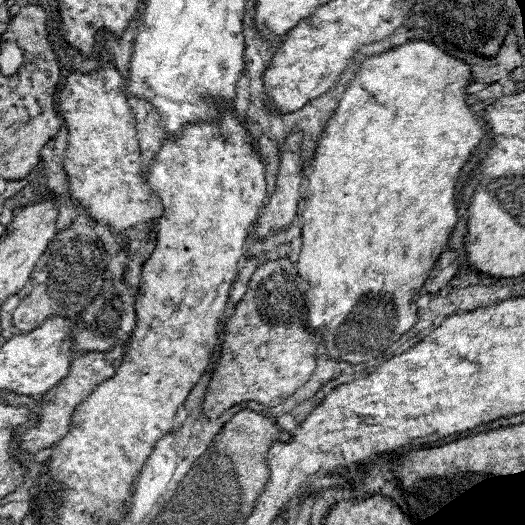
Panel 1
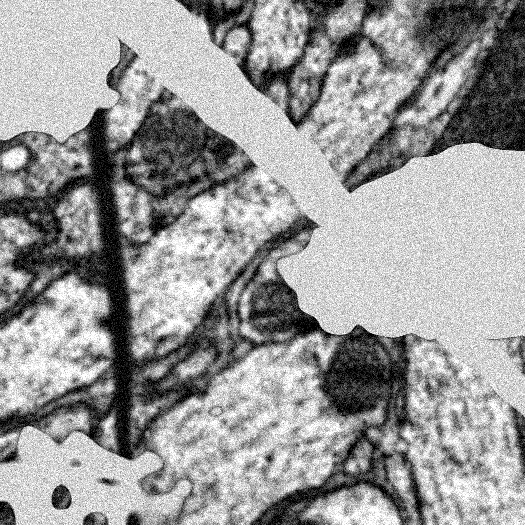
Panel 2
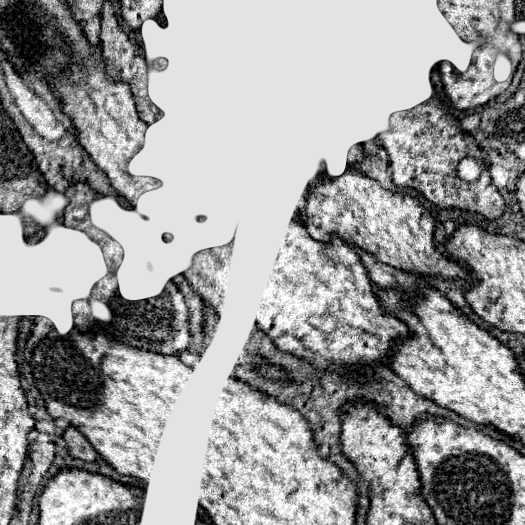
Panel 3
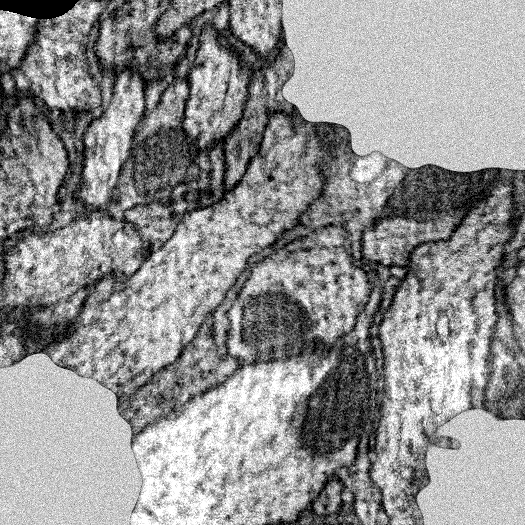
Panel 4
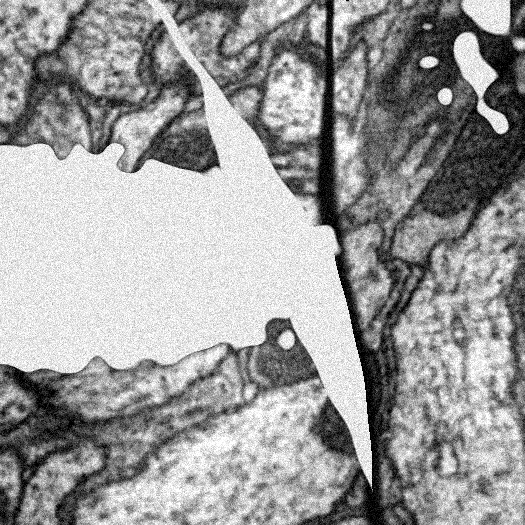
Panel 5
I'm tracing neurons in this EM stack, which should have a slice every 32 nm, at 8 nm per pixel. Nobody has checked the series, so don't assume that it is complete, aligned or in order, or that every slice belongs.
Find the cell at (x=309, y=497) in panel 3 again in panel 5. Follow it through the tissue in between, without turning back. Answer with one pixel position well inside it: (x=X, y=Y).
(x=227, y=495)

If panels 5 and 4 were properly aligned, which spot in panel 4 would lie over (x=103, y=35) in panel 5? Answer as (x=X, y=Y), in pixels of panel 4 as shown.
(x=52, y=43)

